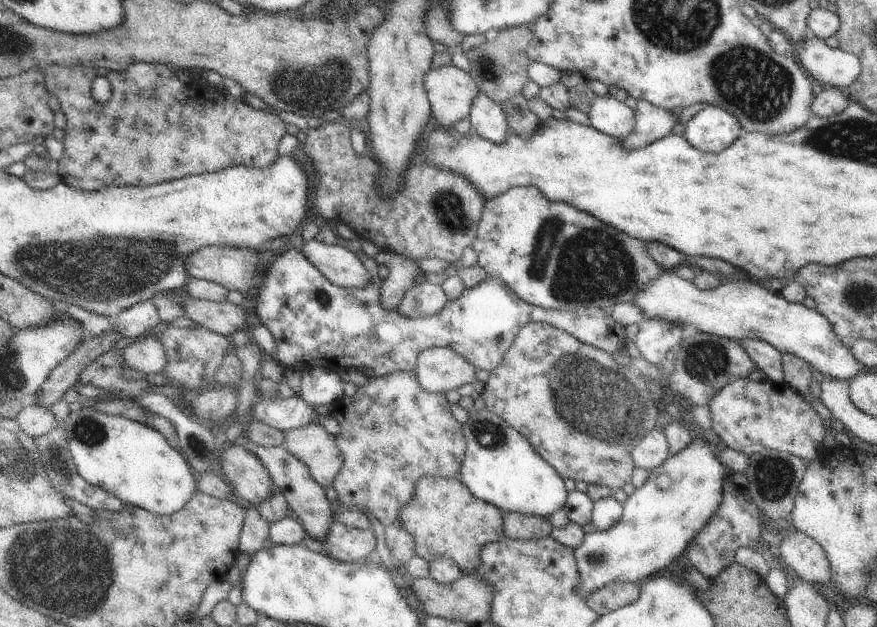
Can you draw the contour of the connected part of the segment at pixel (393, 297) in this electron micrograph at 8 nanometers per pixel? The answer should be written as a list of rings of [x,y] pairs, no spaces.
[[[387,251],[380,252],[375,258],[378,265],[386,264],[390,269],[388,277],[382,282],[380,303],[386,311],[397,309],[406,292],[415,285],[414,277],[420,269],[414,259]]]

